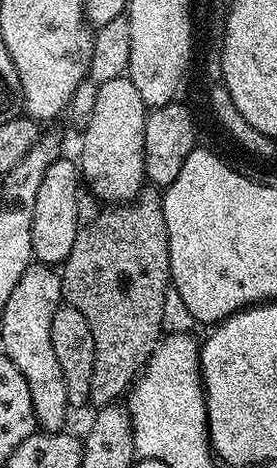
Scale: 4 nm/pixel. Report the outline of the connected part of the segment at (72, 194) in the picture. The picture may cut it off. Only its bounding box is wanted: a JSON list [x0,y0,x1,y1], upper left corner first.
[32,157,80,265]

